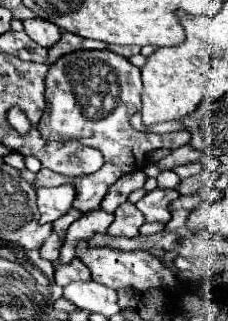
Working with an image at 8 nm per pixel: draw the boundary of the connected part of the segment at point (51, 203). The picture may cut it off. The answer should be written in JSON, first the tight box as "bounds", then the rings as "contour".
{"bounds":[38,184,74,224],"contour":[[[64,184],[58,188],[40,188],[38,190],[38,210],[40,210],[40,224],[54,222],[64,216],[74,200],[74,186]]]}

